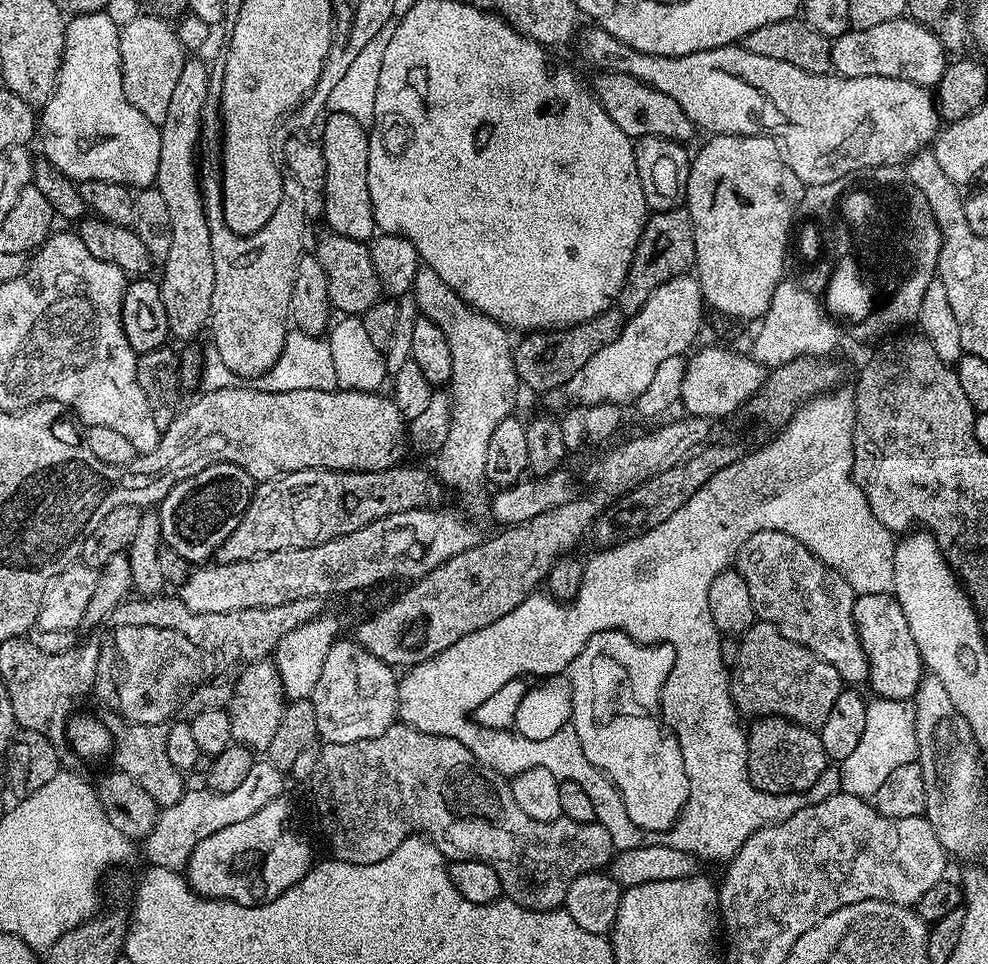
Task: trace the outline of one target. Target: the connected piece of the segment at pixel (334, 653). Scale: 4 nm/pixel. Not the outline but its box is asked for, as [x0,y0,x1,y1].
[311,639,400,744]

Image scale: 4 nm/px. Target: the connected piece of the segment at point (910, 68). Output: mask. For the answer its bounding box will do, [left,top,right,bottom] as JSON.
[832,18,950,89]

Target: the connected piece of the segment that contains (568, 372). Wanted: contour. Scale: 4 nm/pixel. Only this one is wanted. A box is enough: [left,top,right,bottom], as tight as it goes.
[512,306,626,392]

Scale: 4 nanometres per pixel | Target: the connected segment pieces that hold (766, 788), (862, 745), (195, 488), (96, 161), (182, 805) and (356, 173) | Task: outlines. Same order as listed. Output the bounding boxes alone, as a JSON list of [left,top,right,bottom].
[[746,716,830,796],[839,699,916,797],[158,464,254,566],[38,11,160,186],[145,760,285,869],[318,113,377,242]]

